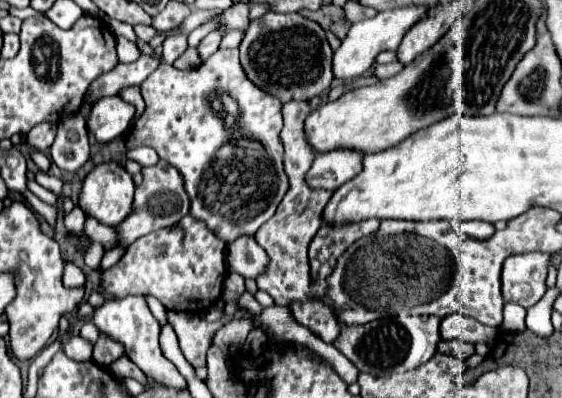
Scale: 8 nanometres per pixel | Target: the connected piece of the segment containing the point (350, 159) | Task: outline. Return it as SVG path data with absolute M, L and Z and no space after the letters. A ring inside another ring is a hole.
M349 149L321 153L313 159L313 165L305 175L305 183L311 189L335 191L361 171L361 161L363 161L363 153L353 153Z

